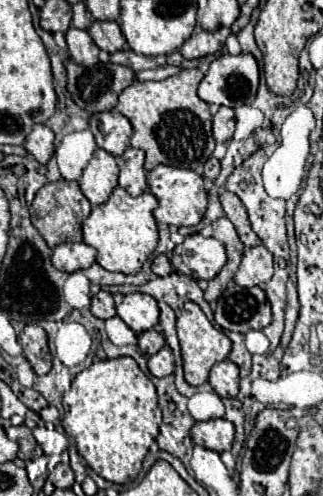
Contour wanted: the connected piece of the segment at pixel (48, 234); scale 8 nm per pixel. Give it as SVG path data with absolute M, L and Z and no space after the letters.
M52 182L46 184L42 190L38 190L32 206L30 206L30 218L32 224L38 228L40 236L46 240L50 248L56 248L64 242L78 242L82 240L82 218L78 210L90 210L90 202L80 192L78 182Z

